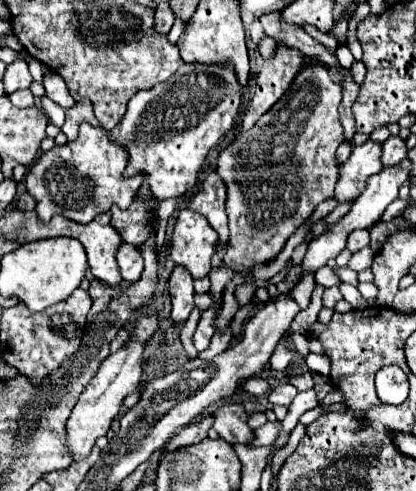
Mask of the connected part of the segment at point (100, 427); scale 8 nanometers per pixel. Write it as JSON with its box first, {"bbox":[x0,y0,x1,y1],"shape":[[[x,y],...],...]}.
{"bbox":[67,315,159,461],"shape":[[[143,315],[139,319],[137,329],[135,329],[137,335],[131,337],[121,351],[111,353],[101,363],[97,375],[89,381],[89,385],[81,393],[81,397],[79,397],[79,401],[77,401],[71,417],[67,421],[67,445],[69,445],[69,451],[73,453],[75,461],[79,461],[79,459],[83,459],[83,457],[87,457],[91,453],[91,447],[95,445],[97,437],[107,435],[109,425],[111,425],[111,419],[119,417],[123,399],[137,389],[137,383],[139,383],[139,377],[141,377],[143,347],[153,337],[153,333],[157,329],[157,321],[159,321],[159,317],[145,317]]]}

